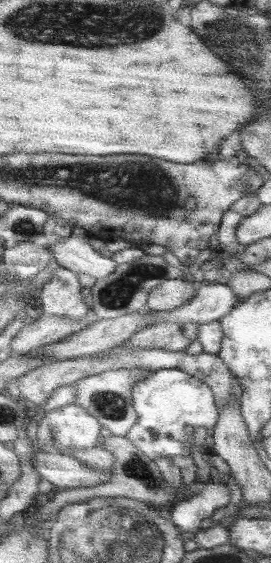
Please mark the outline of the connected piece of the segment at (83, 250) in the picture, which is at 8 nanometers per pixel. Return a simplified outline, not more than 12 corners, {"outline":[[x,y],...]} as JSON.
{"outline":[[90,231],[46,245],[56,263],[96,279],[118,269],[90,245]]}

